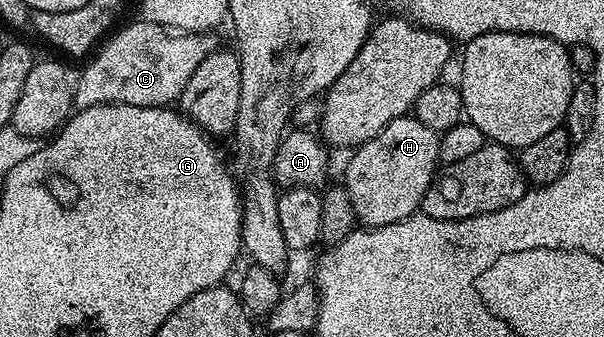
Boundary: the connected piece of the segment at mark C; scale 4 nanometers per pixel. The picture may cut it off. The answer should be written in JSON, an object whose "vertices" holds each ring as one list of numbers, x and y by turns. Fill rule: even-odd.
{"vertices":[[139,22,122,28,120,32,117,30,87,60,88,68,74,83,74,103,77,108,100,107,103,103,125,103,139,107,175,104,182,89,186,89,186,81,194,77,194,69,206,61,210,52,217,50,215,34,178,31,160,27,156,23]]}

